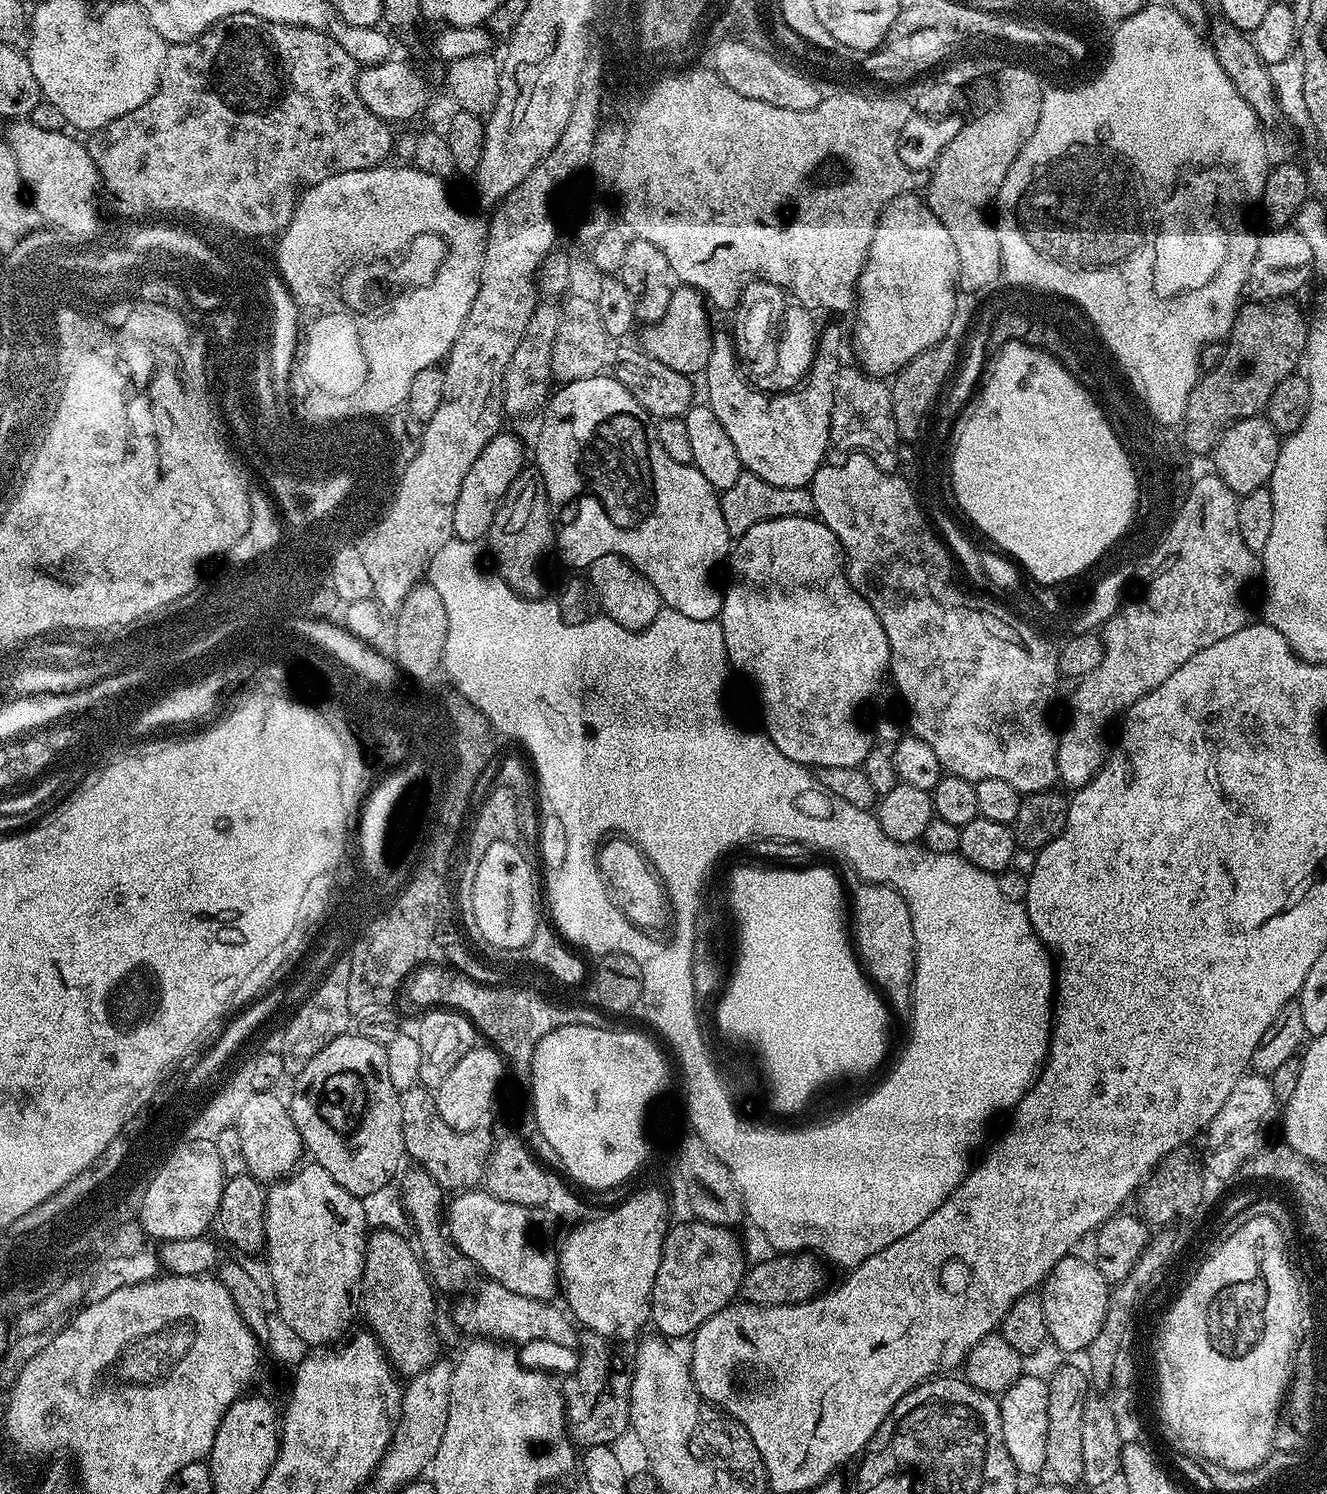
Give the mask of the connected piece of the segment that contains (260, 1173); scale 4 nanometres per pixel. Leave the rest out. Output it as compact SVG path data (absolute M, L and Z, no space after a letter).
M271 1091L257 1093L234 1117L234 1131L240 1143L247 1175L259 1182L283 1180L301 1163L302 1145L289 1105L277 1100Z

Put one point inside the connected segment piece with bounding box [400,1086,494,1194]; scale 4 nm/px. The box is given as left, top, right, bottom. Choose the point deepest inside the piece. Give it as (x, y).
(456, 1160)

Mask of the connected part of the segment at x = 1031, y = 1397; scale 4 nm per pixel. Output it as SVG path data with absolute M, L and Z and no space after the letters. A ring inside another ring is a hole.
M1021 1374L1009 1388L999 1397L1002 1414L1002 1434L1006 1438L1006 1448L1010 1450L1010 1458L1014 1458L1016 1471L1025 1477L1035 1472L1044 1472L1048 1466L1046 1446L1048 1427L1050 1426L1050 1384L1040 1376Z

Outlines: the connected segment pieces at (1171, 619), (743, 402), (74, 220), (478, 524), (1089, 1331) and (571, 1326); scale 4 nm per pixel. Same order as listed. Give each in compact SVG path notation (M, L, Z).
M1209 474L1209 476L1200 476L1192 485L1187 485L1188 504L1184 504L1184 512L1180 513L1179 519L1172 525L1172 532L1169 533L1168 540L1164 540L1164 548L1160 548L1160 552L1150 554L1143 561L1144 564L1144 589L1140 592L1137 600L1121 603L1116 613L1103 624L1102 627L1102 643L1104 653L1102 654L1102 662L1098 662L1098 666L1085 676L1079 677L1076 689L1072 692L1072 709L1068 712L1068 721L1064 724L1064 729L1059 729L1058 739L1056 742L1056 774L1059 783L1065 784L1069 790L1081 788L1082 785L1090 783L1099 772L1100 767L1104 765L1106 759L1106 744L1104 748L1104 731L1108 728L1108 723L1112 719L1119 717L1128 711L1129 706L1134 702L1138 702L1142 697L1158 687L1162 682L1166 682L1166 678L1170 678L1170 674L1174 674L1174 670L1178 670L1178 666L1182 666L1194 654L1198 654L1206 646L1210 646L1214 642L1222 642L1222 638L1230 638L1230 634L1238 634L1238 630L1242 630L1250 622L1248 616L1248 608L1244 603L1248 600L1248 583L1258 576L1258 556L1257 553L1251 552L1246 546L1246 542L1242 542L1242 536L1238 534L1237 520L1238 514L1236 506L1238 503L1237 493L1232 492L1220 476Z
M828 328L819 333L818 343L814 348L812 367L807 372L802 383L791 391L779 394L765 394L753 390L749 381L742 375L738 367L738 359L733 337L726 331L712 332L712 349L708 355L708 363L702 369L704 388L708 391L706 403L710 410L714 410L714 418L722 422L722 430L734 442L734 450L738 450L741 465L747 471L753 472L758 478L770 482L775 488L808 488L812 483L814 474L825 463L824 451L829 451L828 427L832 413L832 380L836 371L842 366L842 360L836 355L840 352L840 332L836 328Z
M12 122L6 143L16 159L23 187L30 193L35 215L45 220L49 229L57 228L80 242L92 242L96 236L96 191L101 191L100 175L87 147L67 131L42 130L30 122Z
M497 434L492 441L474 458L474 466L462 481L462 490L458 490L458 502L454 506L454 522L452 534L457 541L472 546L475 540L483 541L488 535L488 528L492 525L492 516L496 513L505 494L508 493L516 477L521 475L524 464L524 452L520 444L512 436Z
M1070 1254L1054 1266L1048 1279L1042 1285L1046 1306L1046 1322L1051 1343L1064 1352L1083 1353L1098 1338L1108 1313L1110 1281L1091 1260L1083 1260L1077 1254Z
M485 1279L475 1291L457 1299L455 1304L452 1316L468 1338L487 1338L516 1346L542 1339L570 1348L576 1348L582 1340L581 1333L576 1333L578 1328L573 1317L559 1303L514 1294L514 1290L506 1290L506 1286L496 1280Z

